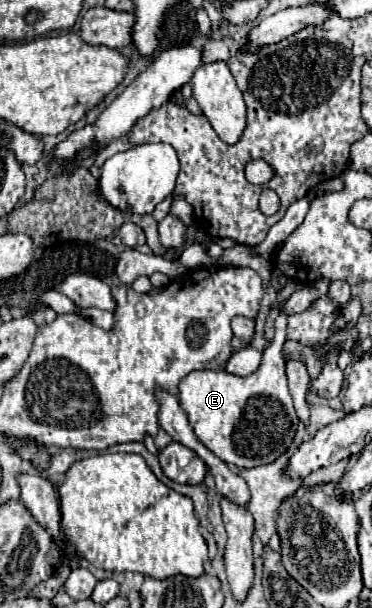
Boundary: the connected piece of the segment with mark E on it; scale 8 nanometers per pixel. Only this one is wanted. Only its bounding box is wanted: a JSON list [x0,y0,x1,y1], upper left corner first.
[179,316,297,468]

